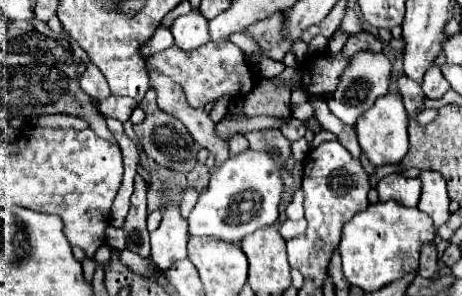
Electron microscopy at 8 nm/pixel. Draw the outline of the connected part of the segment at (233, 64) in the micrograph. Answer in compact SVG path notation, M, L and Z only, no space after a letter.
M211 41L193 51L183 51L177 45L173 45L165 51L159 51L157 55L151 55L147 59L147 69L155 69L175 79L183 87L191 107L199 107L199 109L205 107L209 101L217 101L223 95L245 97L257 85L255 75L245 63L243 51L231 41Z

